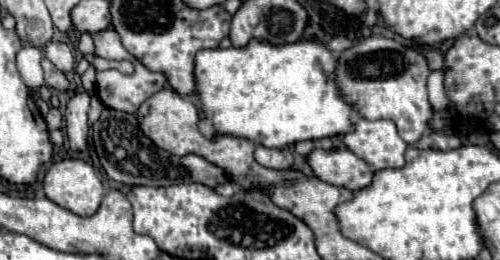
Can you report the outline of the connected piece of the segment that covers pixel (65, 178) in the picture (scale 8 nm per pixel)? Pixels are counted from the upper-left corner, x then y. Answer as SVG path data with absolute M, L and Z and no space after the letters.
M73 158L55 162L47 170L43 190L49 200L79 216L95 214L103 200L103 184L95 170Z

